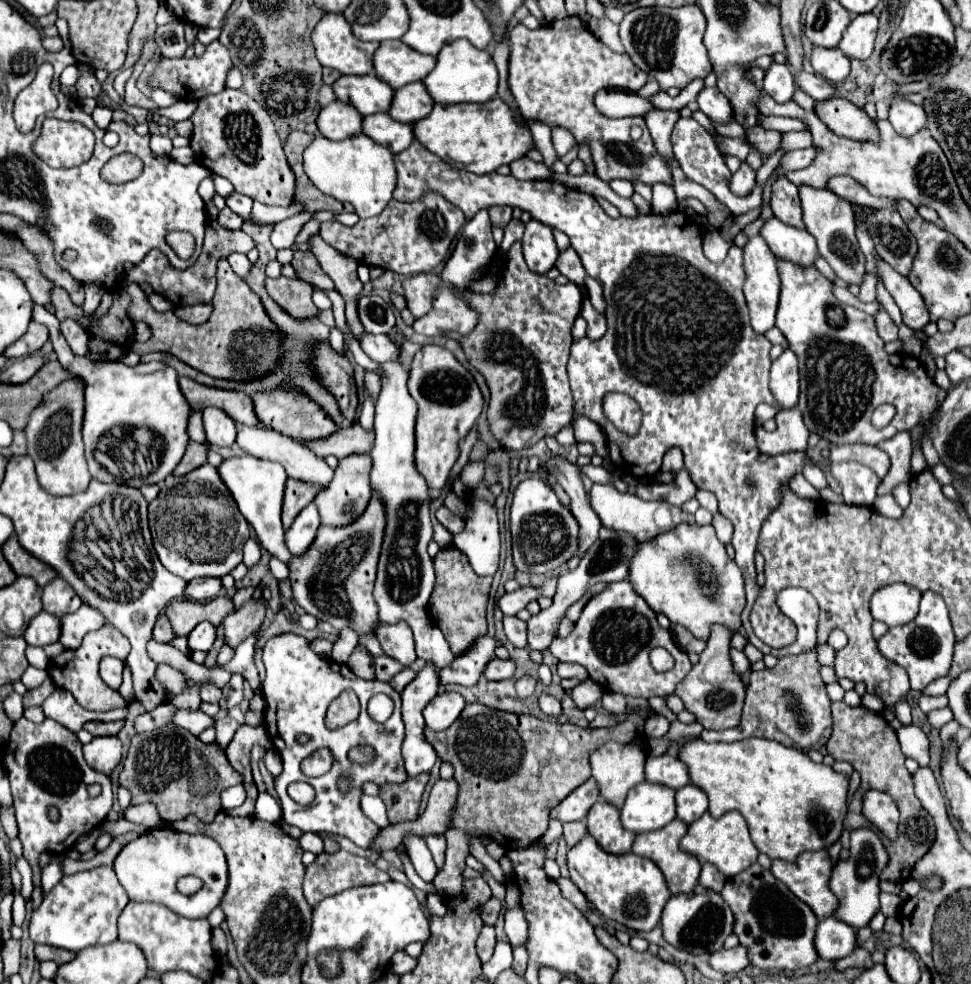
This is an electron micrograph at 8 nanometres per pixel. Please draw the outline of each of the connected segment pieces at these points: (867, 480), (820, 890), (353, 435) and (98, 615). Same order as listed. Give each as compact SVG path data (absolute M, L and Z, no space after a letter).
M830 462L828 470L834 476L834 480L842 486L842 496L846 504L858 504L858 506L874 504L880 478L868 466L848 464L848 462Z
M804 852L796 864L772 862L772 874L790 888L790 892L806 902L816 916L832 916L836 910L836 896L828 888L832 862L828 852Z
M352 424L350 428L340 428L332 436L320 440L308 440L308 448L316 456L336 456L338 460L352 454L368 454L374 444L374 434L366 432L360 424Z
M82 604L74 614L68 614L68 616L62 618L60 642L64 644L64 648L76 650L76 648L80 648L82 638L88 632L100 630L102 626L106 626L104 614L90 604Z

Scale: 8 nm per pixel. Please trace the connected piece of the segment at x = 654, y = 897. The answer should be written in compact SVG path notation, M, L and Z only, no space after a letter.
M586 834L580 844L568 850L568 868L572 882L604 918L614 920L630 930L652 930L658 926L670 892L664 874L652 860L632 852L620 856L608 854L590 834Z

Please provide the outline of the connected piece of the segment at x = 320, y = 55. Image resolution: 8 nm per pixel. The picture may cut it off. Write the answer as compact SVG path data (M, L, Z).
M326 14L314 34L312 34L312 42L316 48L316 58L320 60L322 66L328 68L336 68L342 74L372 74L374 72L374 64L372 64L372 56L376 52L376 48L380 46L378 42L362 42L352 34L350 24L344 20L342 14Z

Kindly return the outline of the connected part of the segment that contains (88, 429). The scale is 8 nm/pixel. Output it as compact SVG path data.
M35 305L32 320L42 322L50 330L50 342L54 346L54 352L58 354L58 360L64 368L68 368L75 376L86 380L86 414L84 414L84 444L86 444L86 460L90 474L102 482L116 482L104 466L94 460L94 450L98 444L98 438L104 436L114 426L144 426L154 430L166 444L160 460L160 468L154 472L154 482L162 482L182 460L186 444L188 444L188 418L190 418L190 404L180 392L178 386L178 374L174 368L170 368L164 362L140 362L138 366L126 366L124 362L100 362L92 364L88 358L76 356L68 344L64 342L64 336L60 332L60 322L56 316L45 306Z

